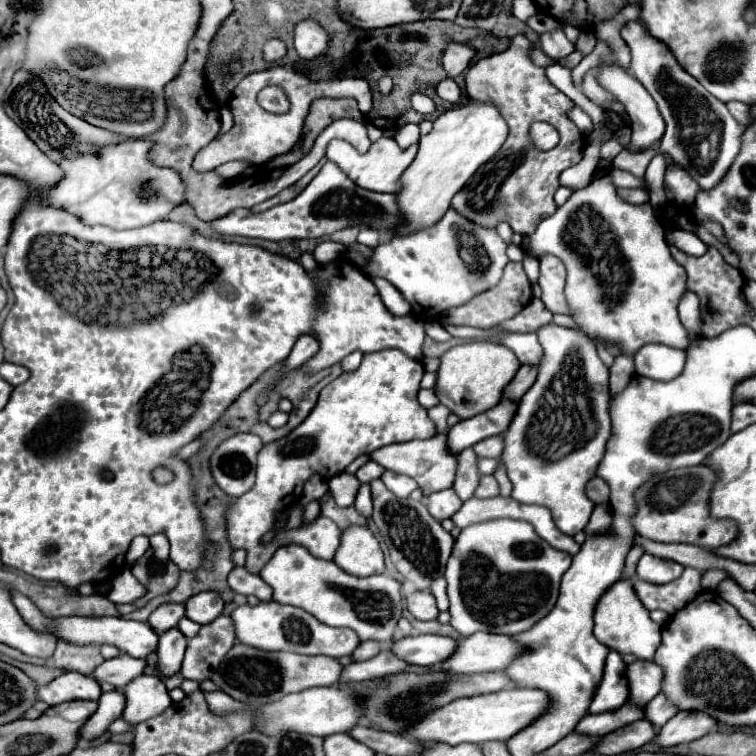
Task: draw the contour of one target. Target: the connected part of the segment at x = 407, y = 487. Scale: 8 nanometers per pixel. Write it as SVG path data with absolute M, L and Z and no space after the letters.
M389 470L381 476L381 480L397 498L407 498L417 488L417 482L413 478L401 476L401 474L395 474L395 472L389 472Z

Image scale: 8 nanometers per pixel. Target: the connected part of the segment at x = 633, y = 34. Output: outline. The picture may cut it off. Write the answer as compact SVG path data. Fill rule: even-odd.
M627 22L625 28L621 30L621 38L627 42L627 46L631 48L631 74L647 88L647 92L653 96L653 100L659 106L659 112L667 124L665 136L661 140L661 146L657 148L661 154L667 154L673 164L681 166L699 186L701 190L711 190L715 188L727 174L727 170L731 168L733 160L737 158L739 150L741 150L741 134L723 134L723 124L721 124L721 116L727 116L729 120L725 122L725 126L733 126L733 122L737 122L727 106L723 102L719 102L715 96L711 96L691 74L687 74L679 62L675 60L675 56L671 54L671 50L651 38L649 32L645 32L641 28L639 22ZM691 116L699 116L697 120L697 128L695 122L691 122ZM711 138L711 160L709 154L701 148L709 142Z

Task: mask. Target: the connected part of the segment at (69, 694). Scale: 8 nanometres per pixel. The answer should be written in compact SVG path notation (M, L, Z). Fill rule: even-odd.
M63 672L47 686L41 686L37 690L37 696L45 704L55 706L69 700L99 700L101 688L91 680L91 676L79 676L77 672Z

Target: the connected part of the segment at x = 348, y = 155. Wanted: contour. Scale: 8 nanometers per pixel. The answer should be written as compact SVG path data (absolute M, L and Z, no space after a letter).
M385 136L379 138L377 142L373 142L369 152L365 152L365 154L359 154L351 144L347 144L343 140L333 140L327 148L327 158L331 162L335 162L357 186L361 186L365 190L373 190L373 192L399 192L403 188L401 174L413 162L415 154L417 154L417 148L401 150L393 138L385 138Z

